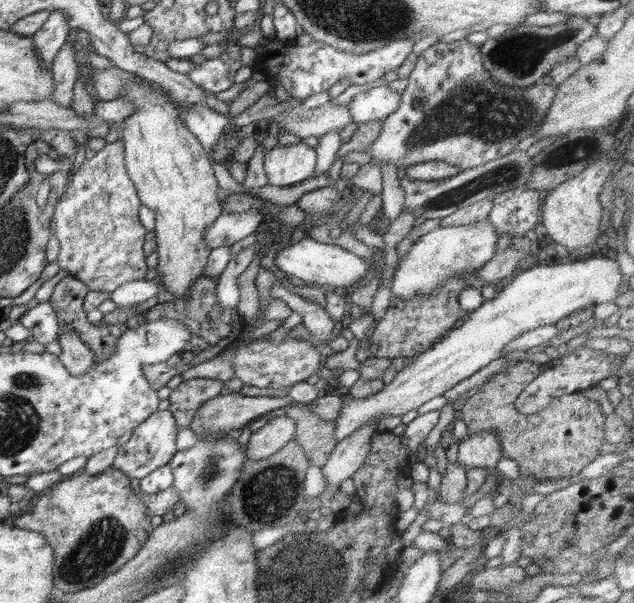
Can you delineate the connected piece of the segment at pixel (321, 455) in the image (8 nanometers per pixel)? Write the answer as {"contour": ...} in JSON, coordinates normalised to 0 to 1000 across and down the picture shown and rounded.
{"contour":[[[459,667],[443,682],[465,698],[465,730],[476,755],[492,774],[508,776],[530,738],[527,697],[502,690],[486,680],[486,670]]]}

